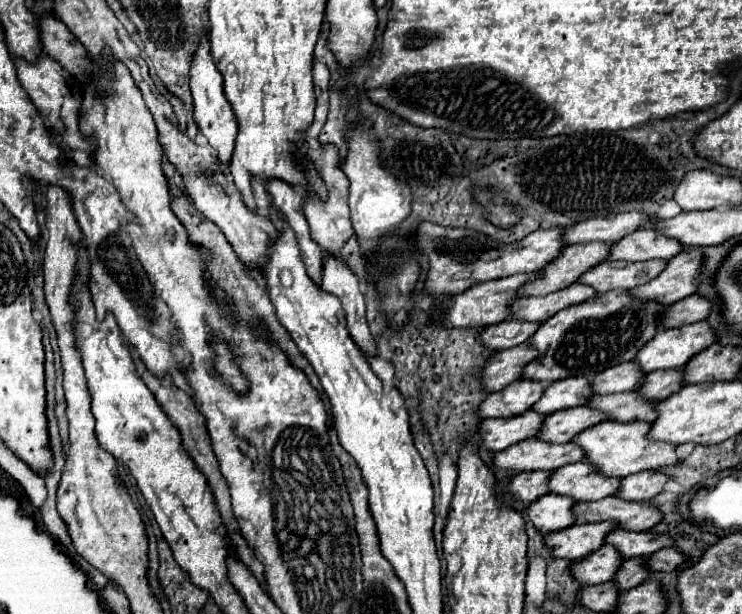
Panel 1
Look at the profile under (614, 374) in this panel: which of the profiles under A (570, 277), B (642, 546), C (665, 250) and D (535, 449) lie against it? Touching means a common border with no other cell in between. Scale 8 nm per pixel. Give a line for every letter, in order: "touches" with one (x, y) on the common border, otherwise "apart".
A: apart
B: apart
C: apart
D: apart

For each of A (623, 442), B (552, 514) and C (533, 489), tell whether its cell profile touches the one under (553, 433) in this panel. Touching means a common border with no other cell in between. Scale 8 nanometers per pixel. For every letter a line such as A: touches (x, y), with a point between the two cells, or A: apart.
A: touches (589, 427)
B: apart
C: apart

